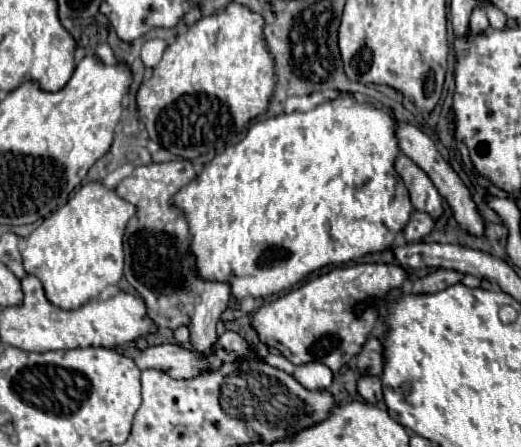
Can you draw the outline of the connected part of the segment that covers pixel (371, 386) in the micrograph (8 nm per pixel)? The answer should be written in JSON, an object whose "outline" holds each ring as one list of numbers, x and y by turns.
{"outline":[[360,377,358,379,358,393,372,405,382,405,382,383,378,377]]}

